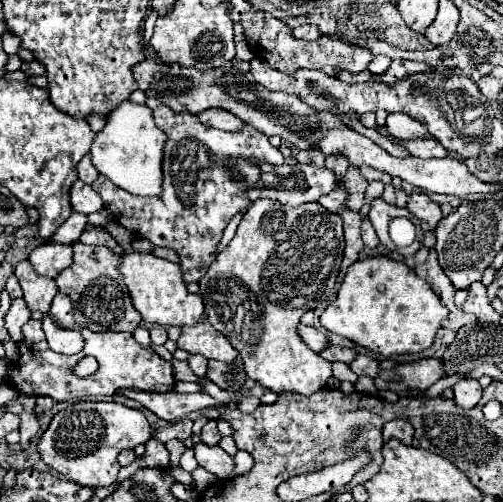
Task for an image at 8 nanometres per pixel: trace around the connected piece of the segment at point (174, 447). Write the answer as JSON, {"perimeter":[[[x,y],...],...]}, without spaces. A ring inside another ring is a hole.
{"perimeter":[[[173,439],[168,441],[165,445],[170,452],[170,464],[172,466],[179,466],[181,455],[187,449],[184,442],[178,439]]]}

